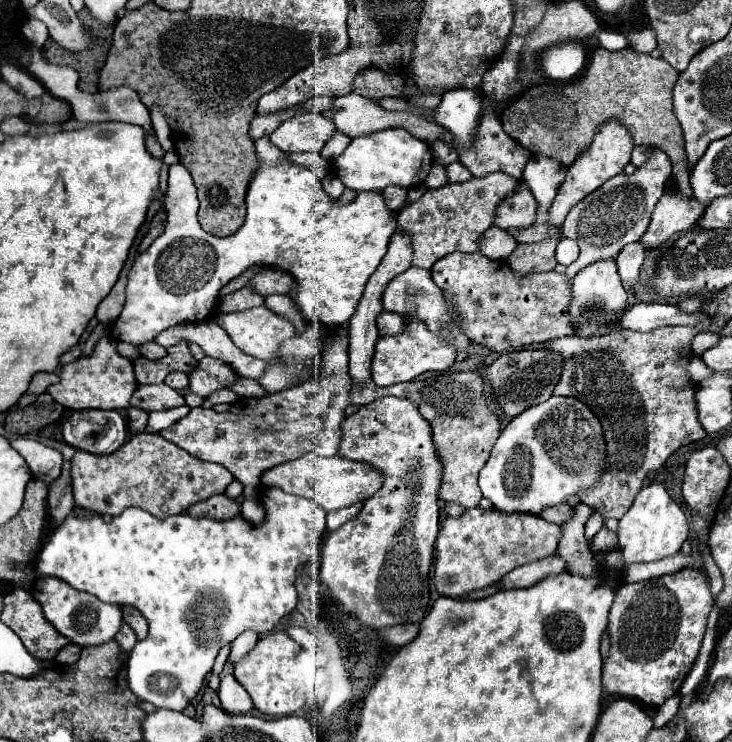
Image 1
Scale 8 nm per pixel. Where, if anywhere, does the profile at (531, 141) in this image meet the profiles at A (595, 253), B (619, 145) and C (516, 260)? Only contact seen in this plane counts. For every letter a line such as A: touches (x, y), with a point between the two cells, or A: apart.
A: touches (669, 159)
B: touches (597, 132)
C: apart

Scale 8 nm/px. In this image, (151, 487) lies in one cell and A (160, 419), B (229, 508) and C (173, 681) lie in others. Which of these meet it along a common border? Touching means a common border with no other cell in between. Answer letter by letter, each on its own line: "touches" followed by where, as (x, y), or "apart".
A: touches (151, 433)
B: touches (205, 499)
C: touches (150, 513)

